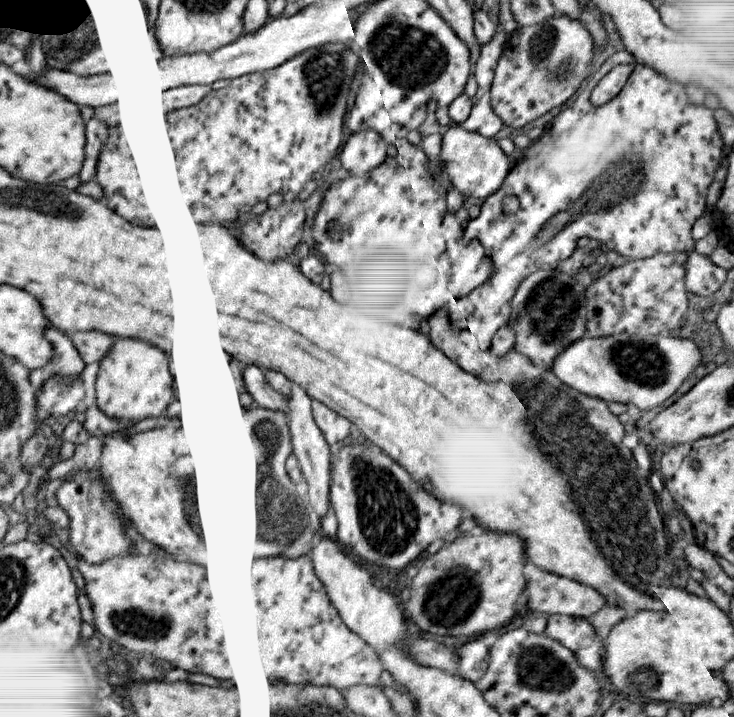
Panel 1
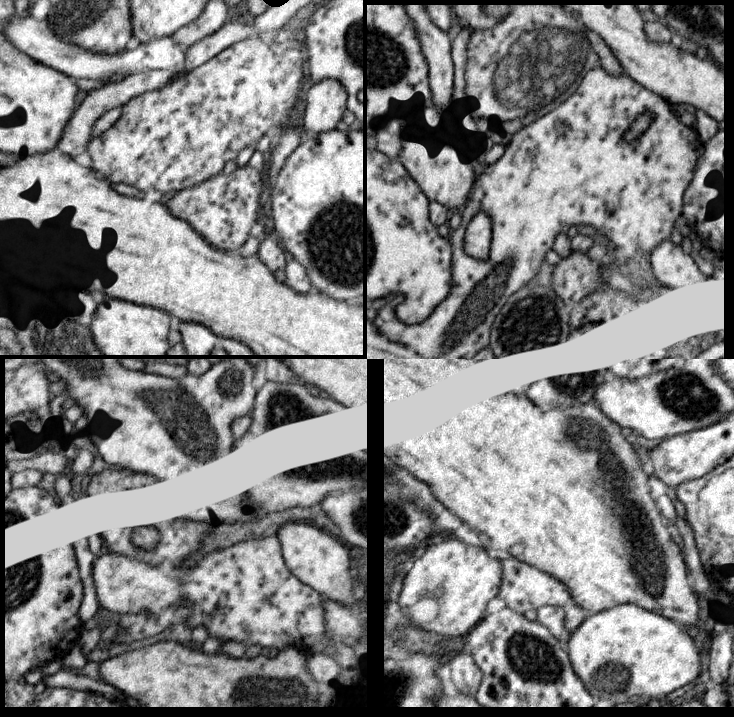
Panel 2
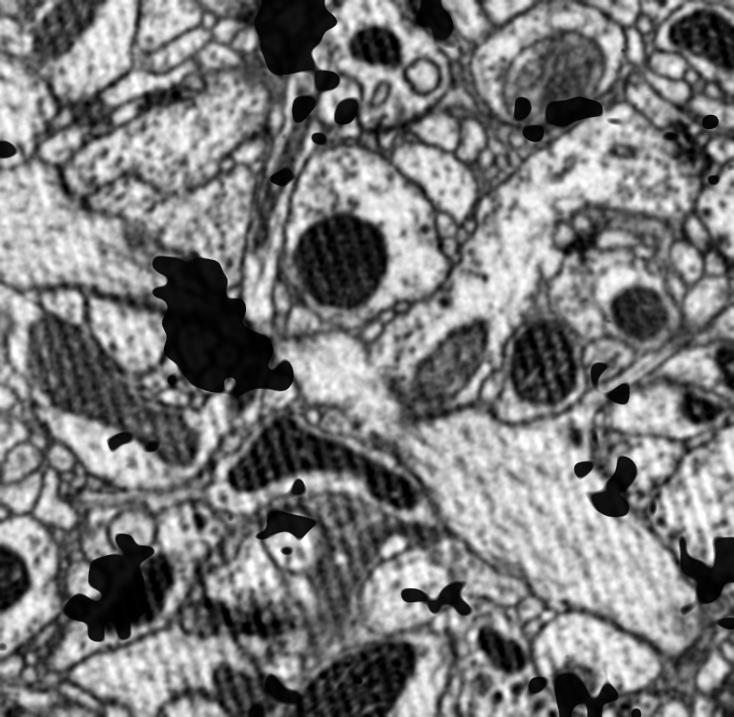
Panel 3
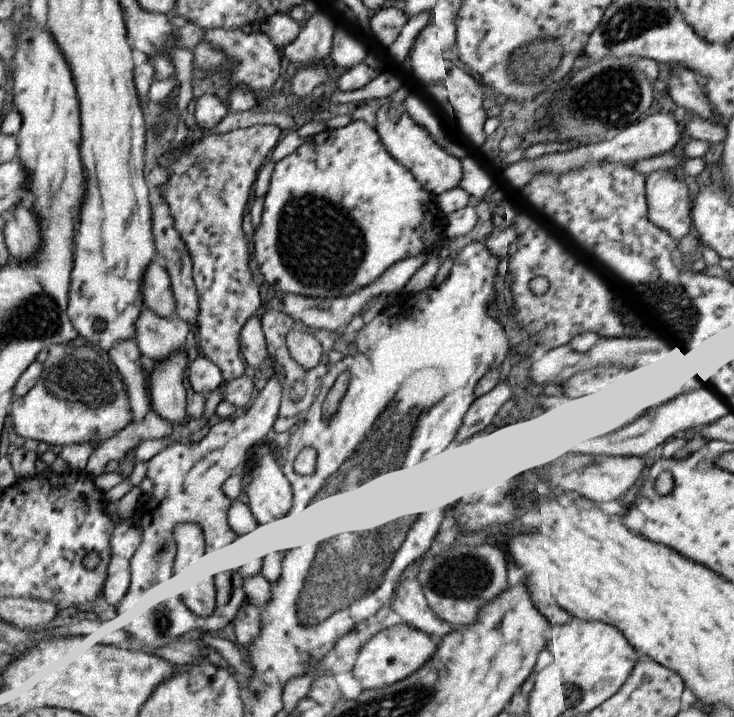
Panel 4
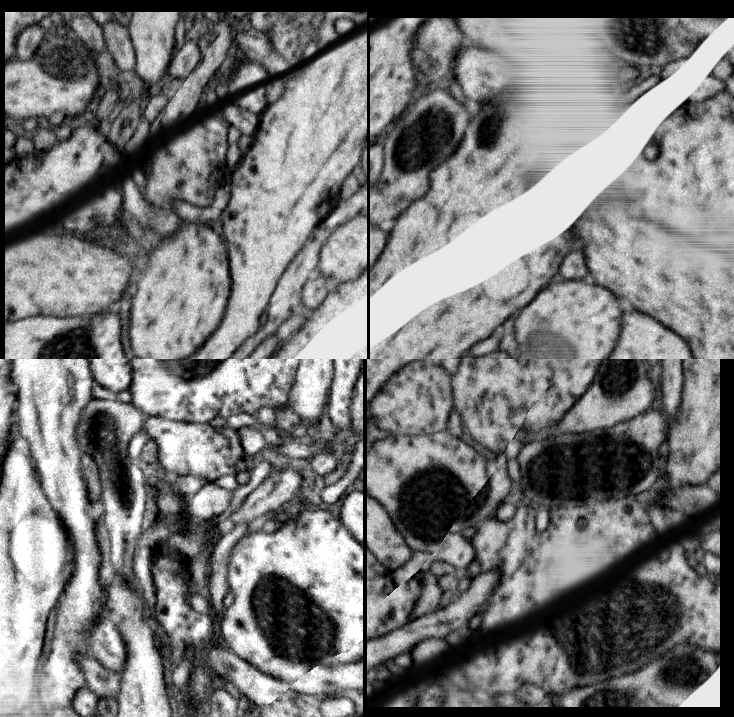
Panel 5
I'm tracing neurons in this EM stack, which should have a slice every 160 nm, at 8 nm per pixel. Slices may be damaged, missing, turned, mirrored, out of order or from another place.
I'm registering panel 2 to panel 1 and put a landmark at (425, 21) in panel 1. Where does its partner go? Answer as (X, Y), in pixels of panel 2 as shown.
(392, 29)

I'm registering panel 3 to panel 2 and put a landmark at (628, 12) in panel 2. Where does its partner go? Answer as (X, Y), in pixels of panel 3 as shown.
(645, 28)

